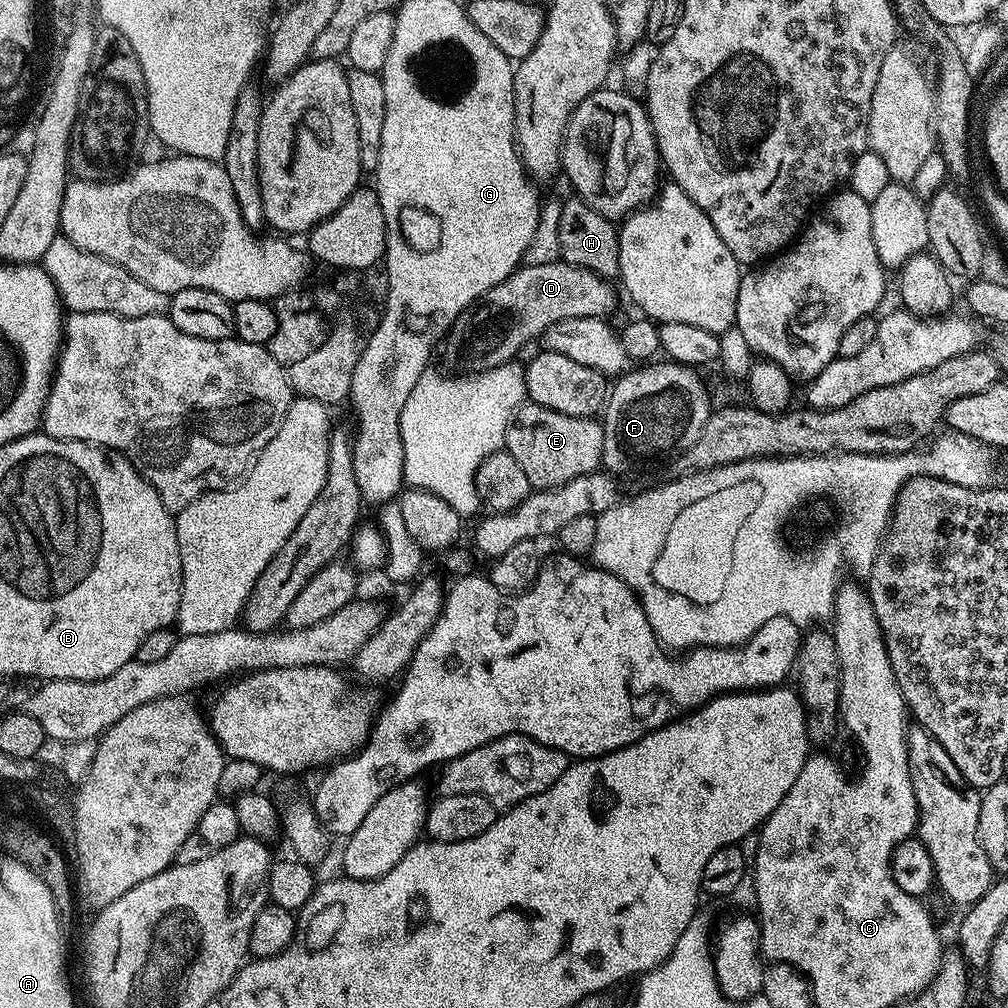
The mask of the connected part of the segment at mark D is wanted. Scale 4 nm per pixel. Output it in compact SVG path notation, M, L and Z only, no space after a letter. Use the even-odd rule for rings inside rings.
M555 260L542 266L524 264L507 276L498 286L494 286L485 294L479 296L471 306L466 309L458 319L453 322L447 336L442 341L444 360L449 369L460 374L475 374L485 372L494 366L502 366L515 361L520 348L527 346L531 340L539 341L544 331L552 324L562 322L566 318L604 318L616 308L616 292L611 288L609 281L585 268L573 264L565 264Z

